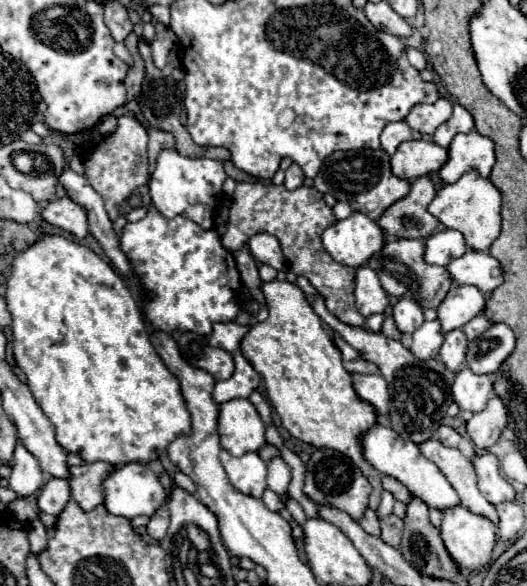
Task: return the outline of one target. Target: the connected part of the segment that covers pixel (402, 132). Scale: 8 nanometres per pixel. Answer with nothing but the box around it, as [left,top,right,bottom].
[380,121,422,155]

